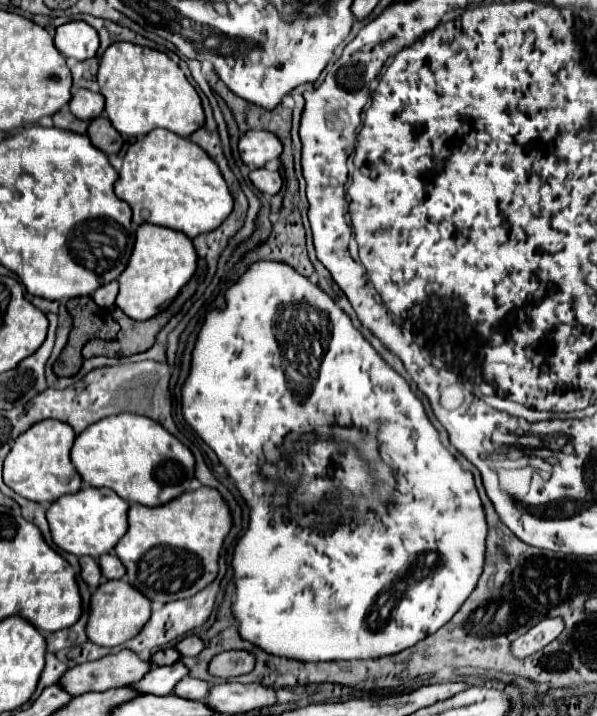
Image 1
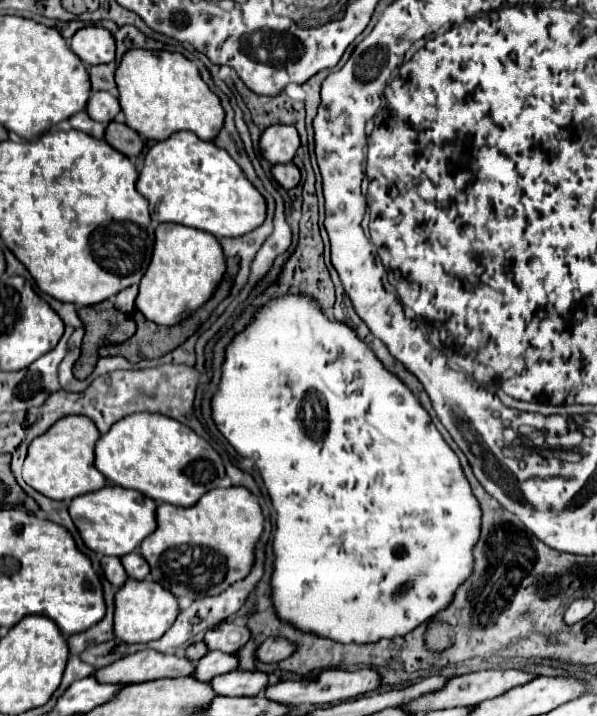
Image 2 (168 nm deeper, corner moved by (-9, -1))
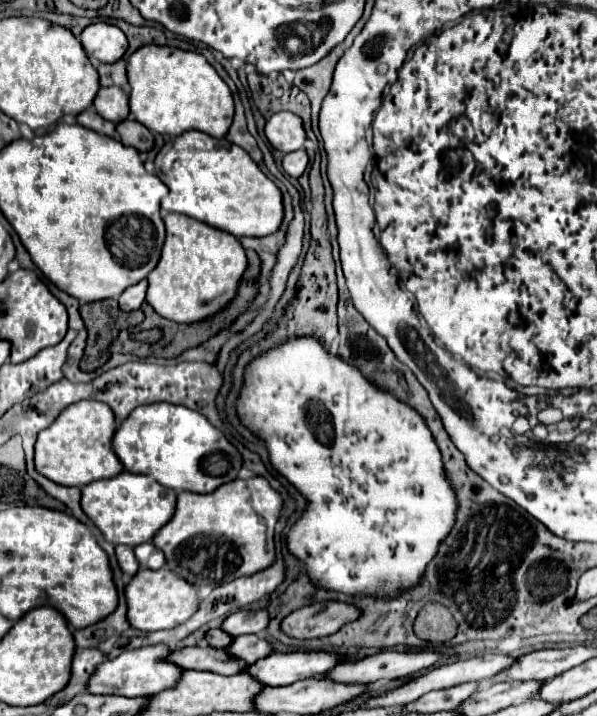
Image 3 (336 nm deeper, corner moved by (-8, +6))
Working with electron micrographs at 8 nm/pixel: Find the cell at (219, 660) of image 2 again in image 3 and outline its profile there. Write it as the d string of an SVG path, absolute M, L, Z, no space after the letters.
M240 635L232 639L232 643L226 647L226 653L244 661L246 665L252 665L258 659L270 655L270 645L262 635Z

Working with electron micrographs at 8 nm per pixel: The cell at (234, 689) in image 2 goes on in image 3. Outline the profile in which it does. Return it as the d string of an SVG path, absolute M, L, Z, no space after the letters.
M286 653L264 657L244 671L266 687L282 687L300 679L322 677L340 661L344 661L344 657L332 653Z

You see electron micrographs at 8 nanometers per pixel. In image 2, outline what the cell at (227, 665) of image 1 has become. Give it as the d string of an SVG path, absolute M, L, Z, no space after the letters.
M271 636L271 638L267 638L267 640L259 646L257 658L263 660L263 662L279 662L279 660L289 658L295 650L297 650L297 646L295 646L293 642L289 642L287 638Z

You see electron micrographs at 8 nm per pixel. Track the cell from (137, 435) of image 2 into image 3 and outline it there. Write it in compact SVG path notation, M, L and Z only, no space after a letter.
M152 403L134 409L116 427L112 449L126 471L150 475L174 491L210 493L218 485L236 479L242 469L240 453L204 415L172 403Z

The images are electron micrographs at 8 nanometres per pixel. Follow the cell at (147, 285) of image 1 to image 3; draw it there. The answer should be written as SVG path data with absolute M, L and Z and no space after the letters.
M186 215L164 217L166 241L154 271L148 275L146 303L170 321L192 323L224 309L236 295L238 281L246 269L246 253L234 235L214 229Z

